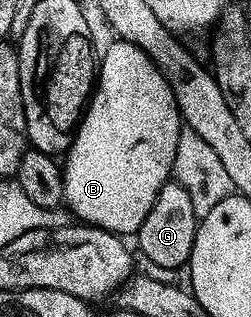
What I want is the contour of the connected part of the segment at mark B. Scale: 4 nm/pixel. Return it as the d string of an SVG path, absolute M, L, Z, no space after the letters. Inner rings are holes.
M112 41L104 51L104 60L101 63L99 60L98 78L90 102L62 163L67 210L73 216L76 214L80 218L77 220L85 224L113 231L121 237L131 236L142 225L146 213L150 213L150 205L154 205L164 184L169 182L181 130L180 111L176 107L174 93L168 88L166 77L162 77L150 57L142 53L138 45Z

